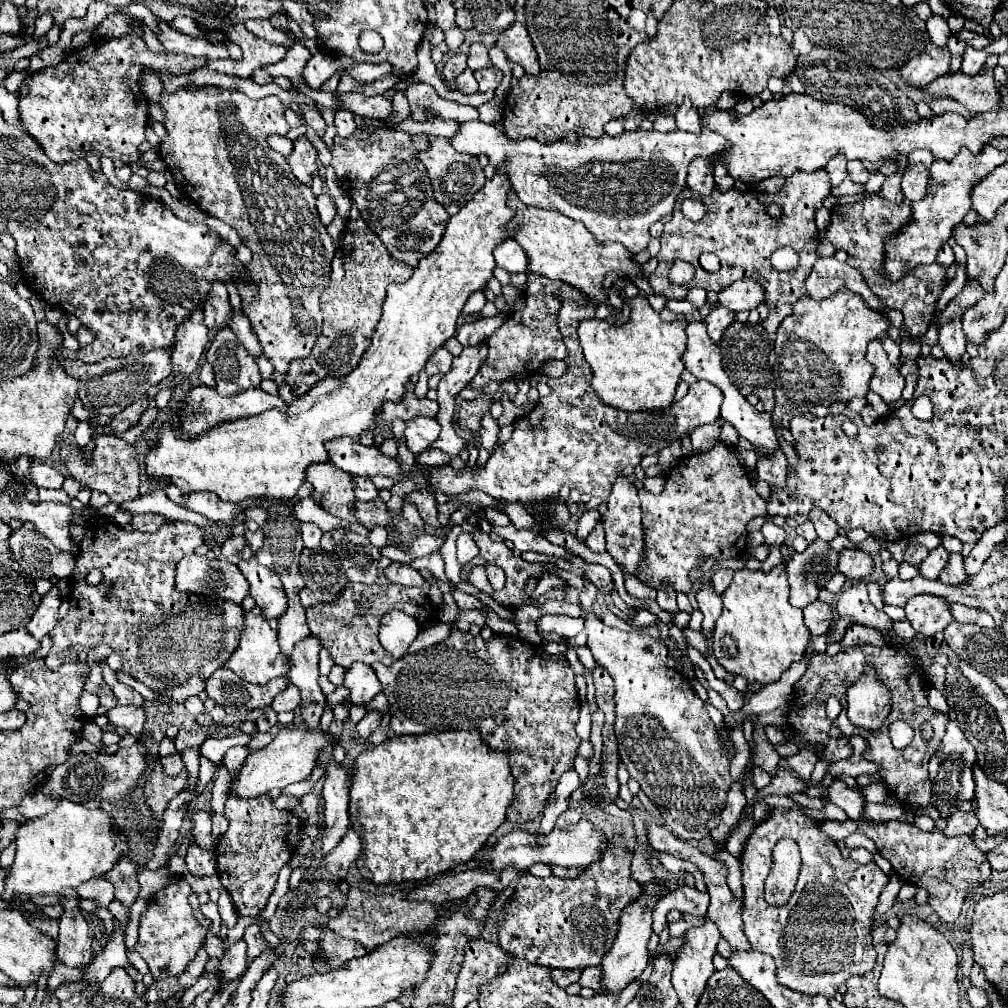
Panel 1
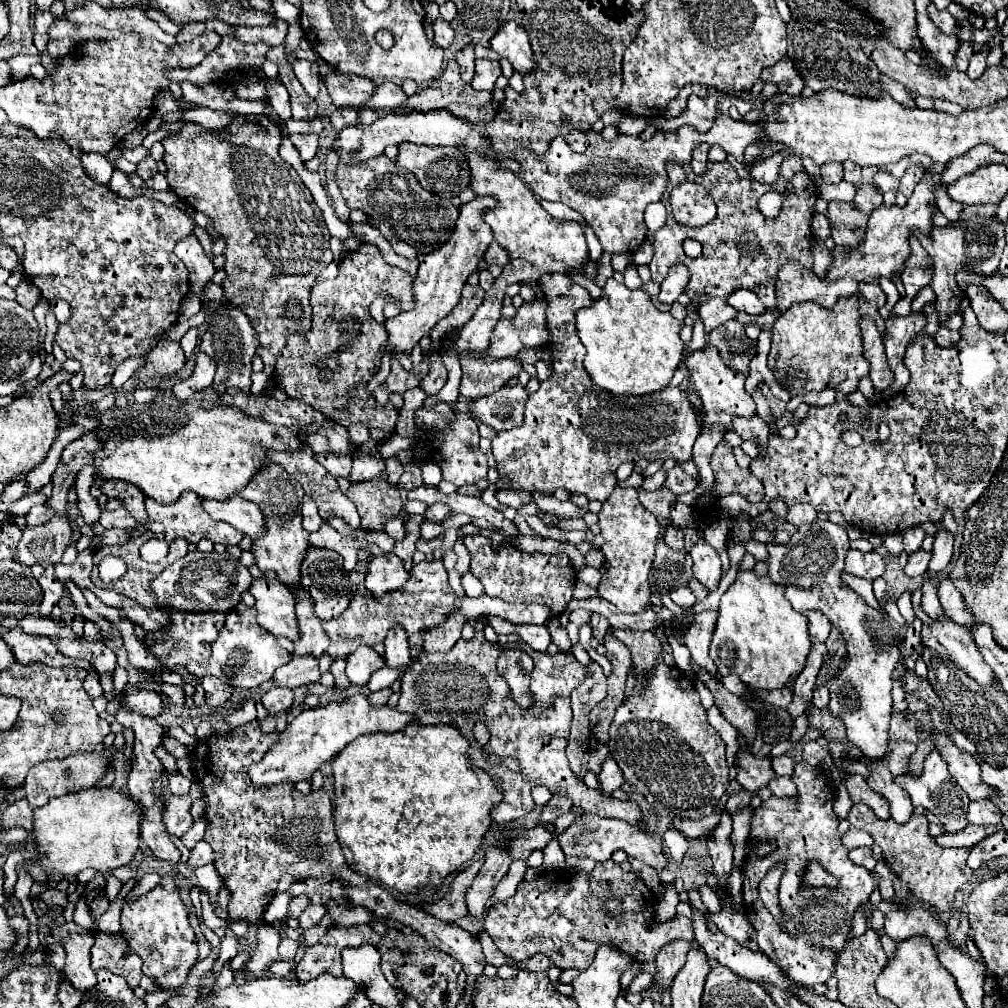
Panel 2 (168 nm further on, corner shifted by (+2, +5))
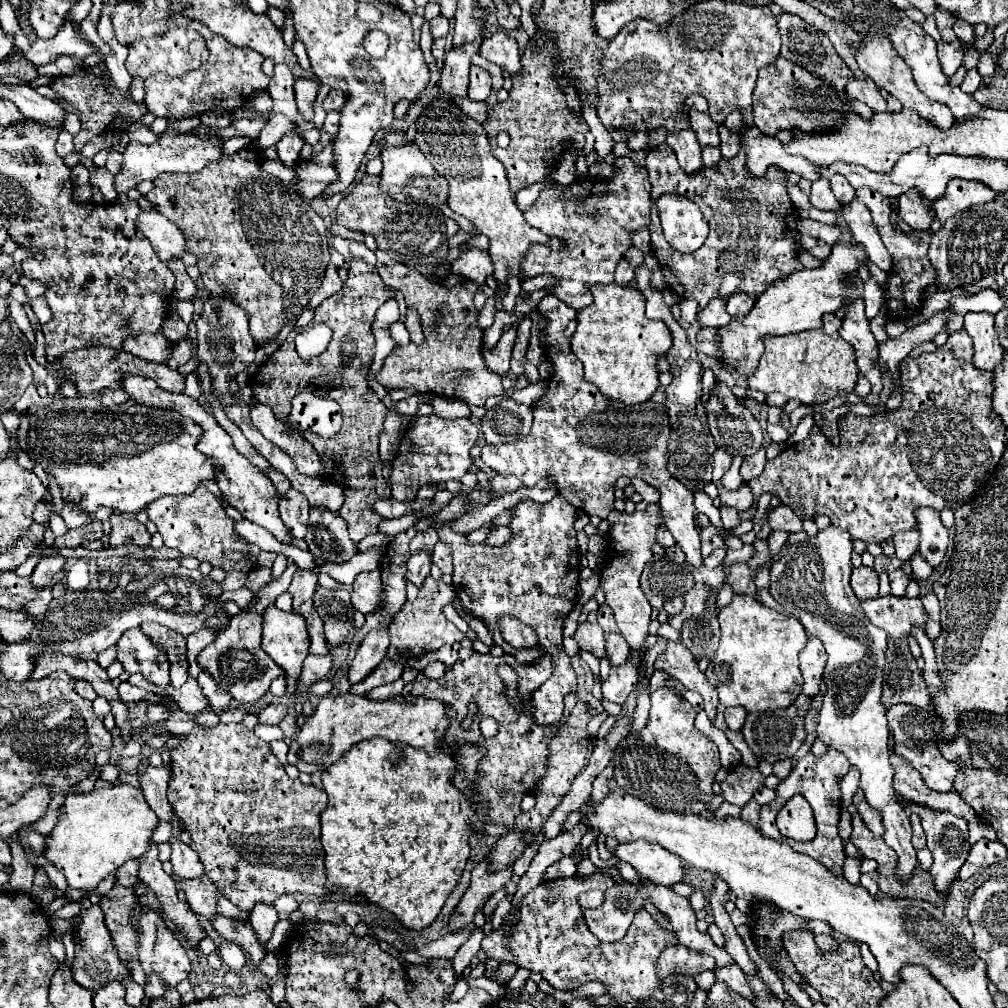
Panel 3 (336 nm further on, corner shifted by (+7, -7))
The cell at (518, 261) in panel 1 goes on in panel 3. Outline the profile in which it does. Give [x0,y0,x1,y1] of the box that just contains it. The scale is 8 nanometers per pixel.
[452,250,494,286]

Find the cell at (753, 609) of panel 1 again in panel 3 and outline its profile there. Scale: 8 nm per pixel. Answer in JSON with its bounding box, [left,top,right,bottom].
[706,594,808,712]

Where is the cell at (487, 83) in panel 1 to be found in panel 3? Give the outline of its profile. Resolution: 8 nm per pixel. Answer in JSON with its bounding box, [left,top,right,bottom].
[468,66,492,102]

